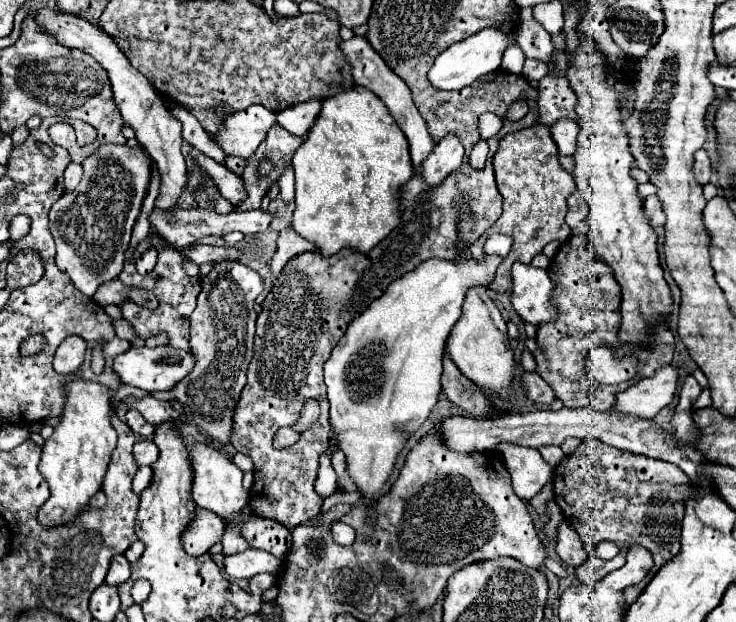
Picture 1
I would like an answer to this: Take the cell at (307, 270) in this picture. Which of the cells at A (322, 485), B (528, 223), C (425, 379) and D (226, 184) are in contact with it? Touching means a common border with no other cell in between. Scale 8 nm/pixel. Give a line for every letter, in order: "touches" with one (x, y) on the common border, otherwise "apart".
A: touches (317, 471)
B: touches (497, 190)
C: touches (355, 318)
D: apart

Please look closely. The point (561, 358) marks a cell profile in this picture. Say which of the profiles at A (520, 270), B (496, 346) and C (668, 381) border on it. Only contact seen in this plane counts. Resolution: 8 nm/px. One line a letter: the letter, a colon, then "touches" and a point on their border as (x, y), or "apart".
A: touches (554, 300)
B: apart
C: touches (622, 390)

